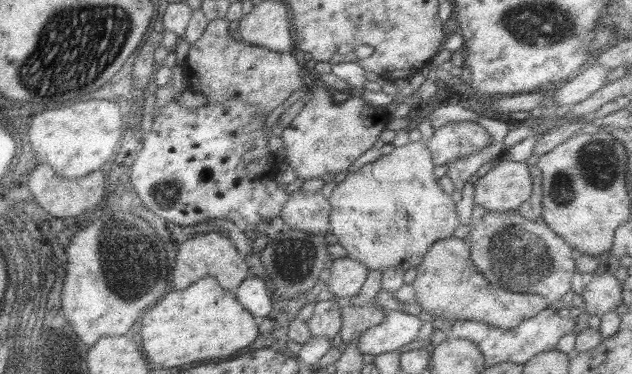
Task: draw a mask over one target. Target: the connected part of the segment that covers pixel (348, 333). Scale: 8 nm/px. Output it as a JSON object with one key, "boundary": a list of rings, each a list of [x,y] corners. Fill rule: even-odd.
{"boundary":[[[374,304],[360,307],[340,306],[340,331],[339,336],[346,345],[353,340],[358,332],[363,332],[379,324],[384,317],[384,310]]]}

